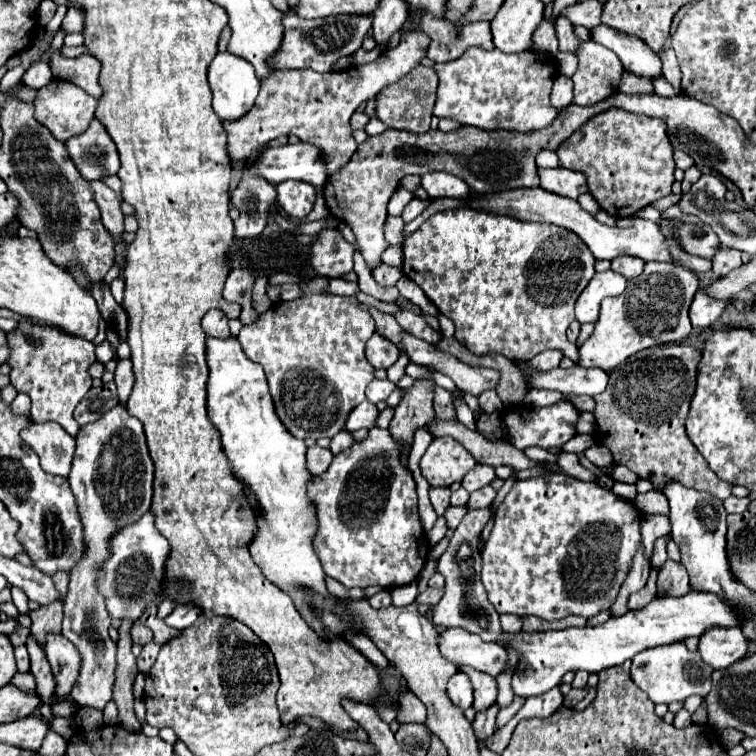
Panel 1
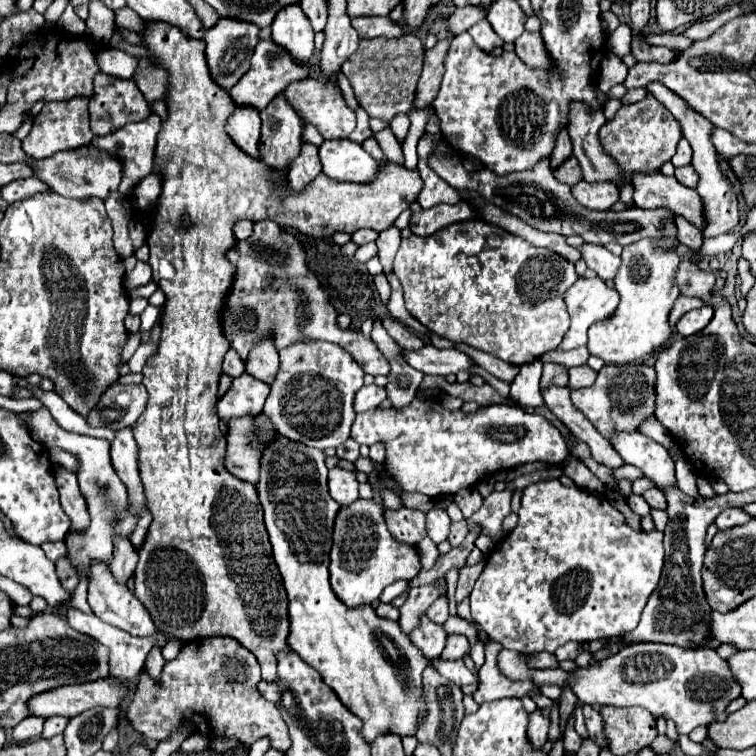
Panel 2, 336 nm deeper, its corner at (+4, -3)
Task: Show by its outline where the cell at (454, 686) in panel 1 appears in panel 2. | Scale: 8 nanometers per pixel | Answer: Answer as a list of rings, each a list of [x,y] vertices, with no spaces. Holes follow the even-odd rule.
[[[433,658],[433,668],[445,676],[447,680],[455,682],[457,686],[465,686],[465,684],[471,684],[475,682],[475,676],[467,670],[465,662],[463,660],[443,660],[443,658]]]

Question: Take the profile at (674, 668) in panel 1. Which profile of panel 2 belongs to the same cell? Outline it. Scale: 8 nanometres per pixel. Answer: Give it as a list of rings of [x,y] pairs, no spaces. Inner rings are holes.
[[[633,644],[601,660],[601,664],[579,668],[573,674],[565,674],[561,668],[531,670],[521,654],[503,648],[499,652],[499,670],[513,680],[531,678],[537,684],[563,686],[563,682],[569,680],[581,704],[609,704],[617,708],[641,706],[649,710],[653,718],[671,718],[677,724],[679,734],[689,734],[697,726],[711,724],[725,712],[729,702],[741,696],[741,686],[737,686],[727,660],[713,648],[683,650],[681,646],[671,644]]]

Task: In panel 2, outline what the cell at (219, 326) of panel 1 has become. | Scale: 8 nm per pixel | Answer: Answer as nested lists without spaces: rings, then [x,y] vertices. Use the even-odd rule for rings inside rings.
[[[229,350],[225,354],[225,360],[223,360],[223,374],[229,374],[231,378],[237,378],[245,372],[245,364],[243,360],[237,356],[235,350]]]

